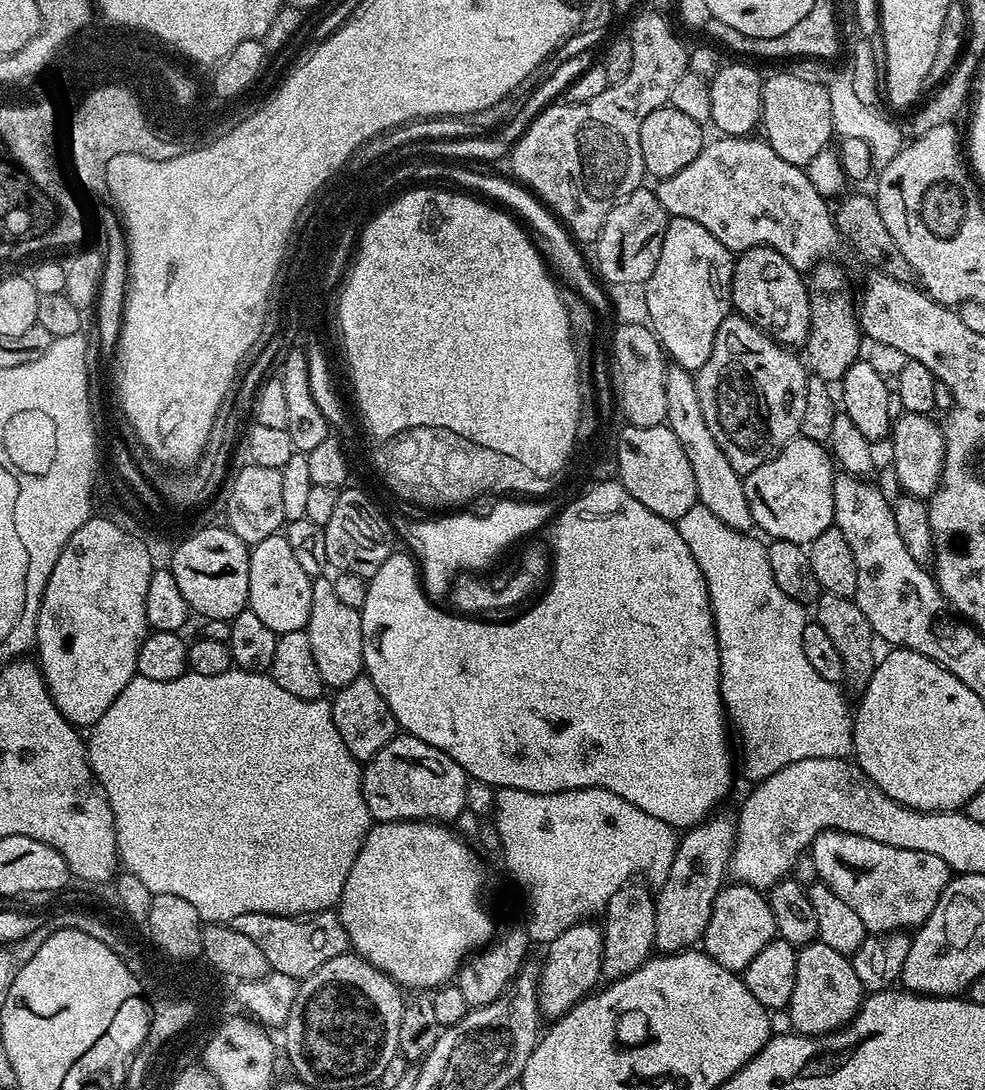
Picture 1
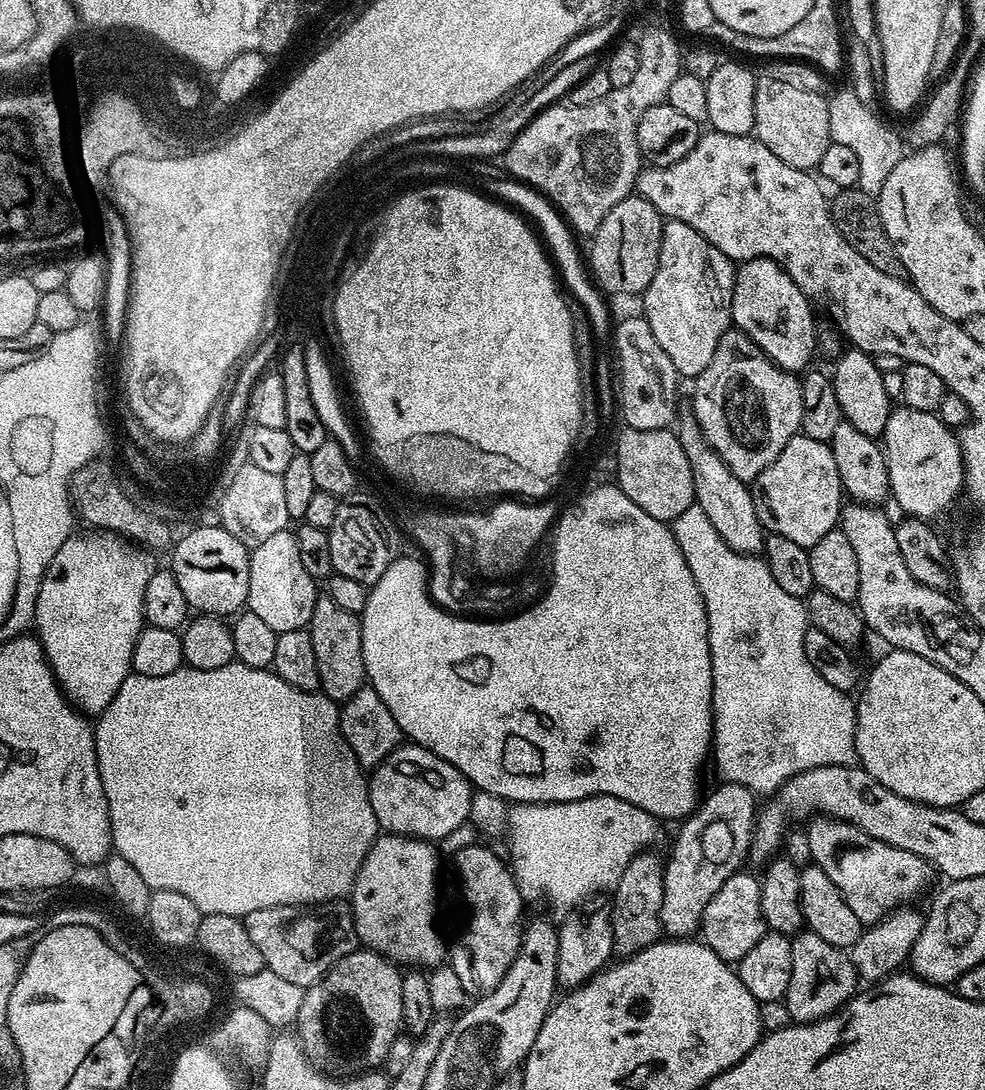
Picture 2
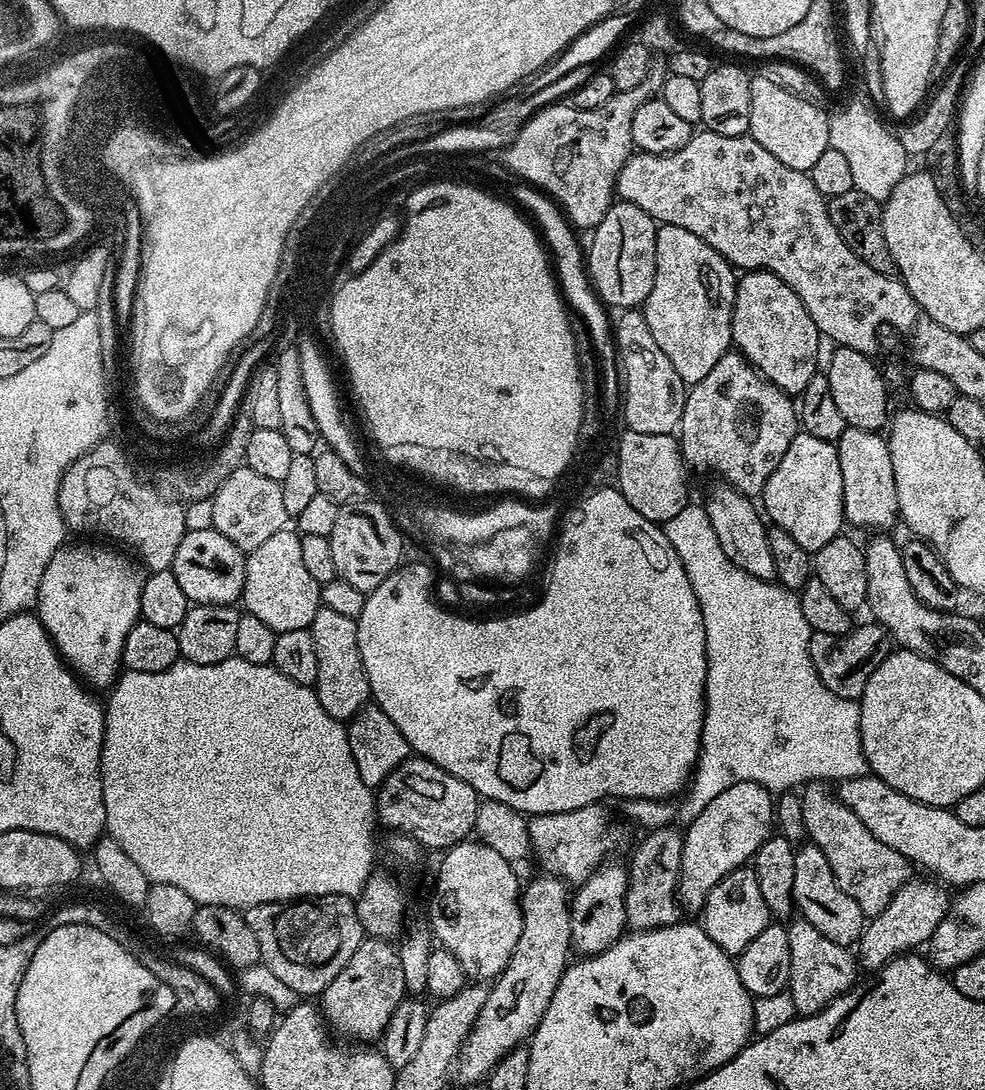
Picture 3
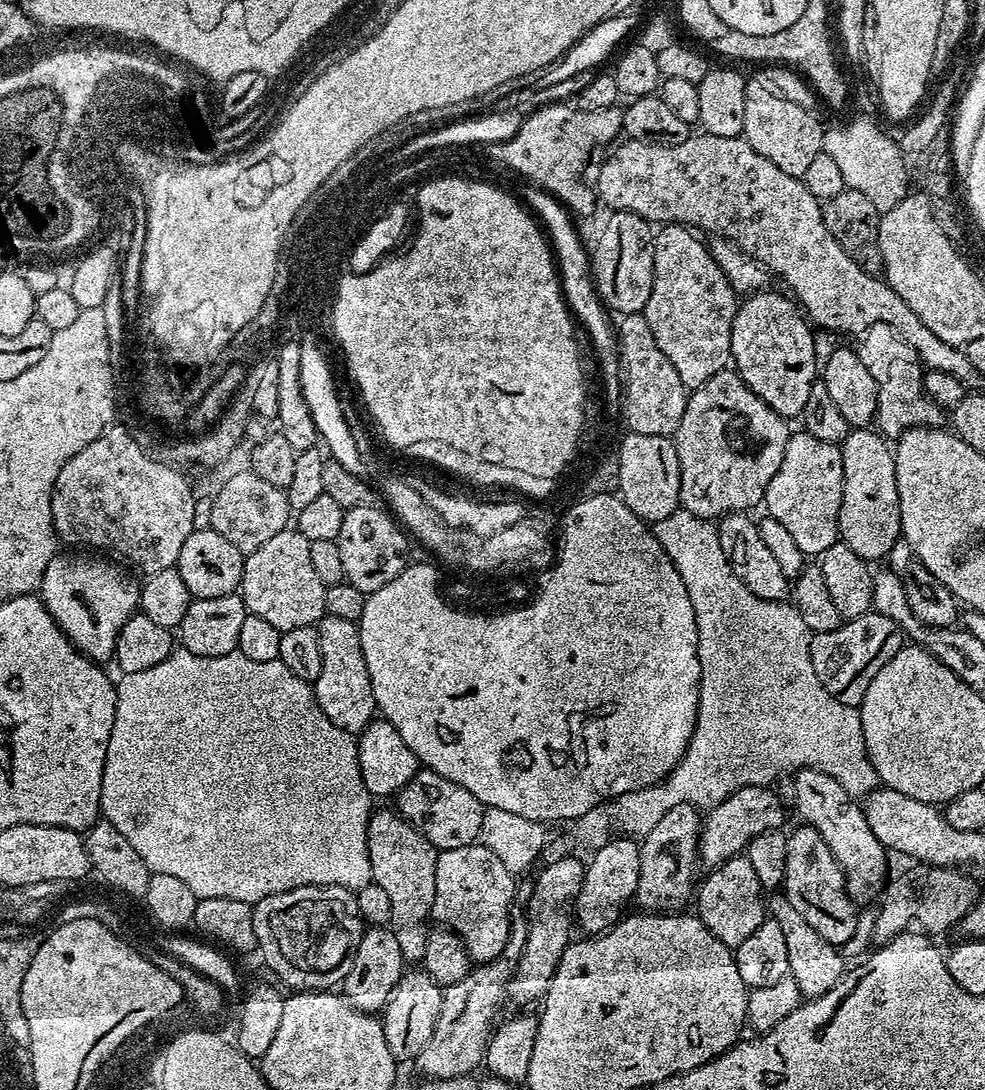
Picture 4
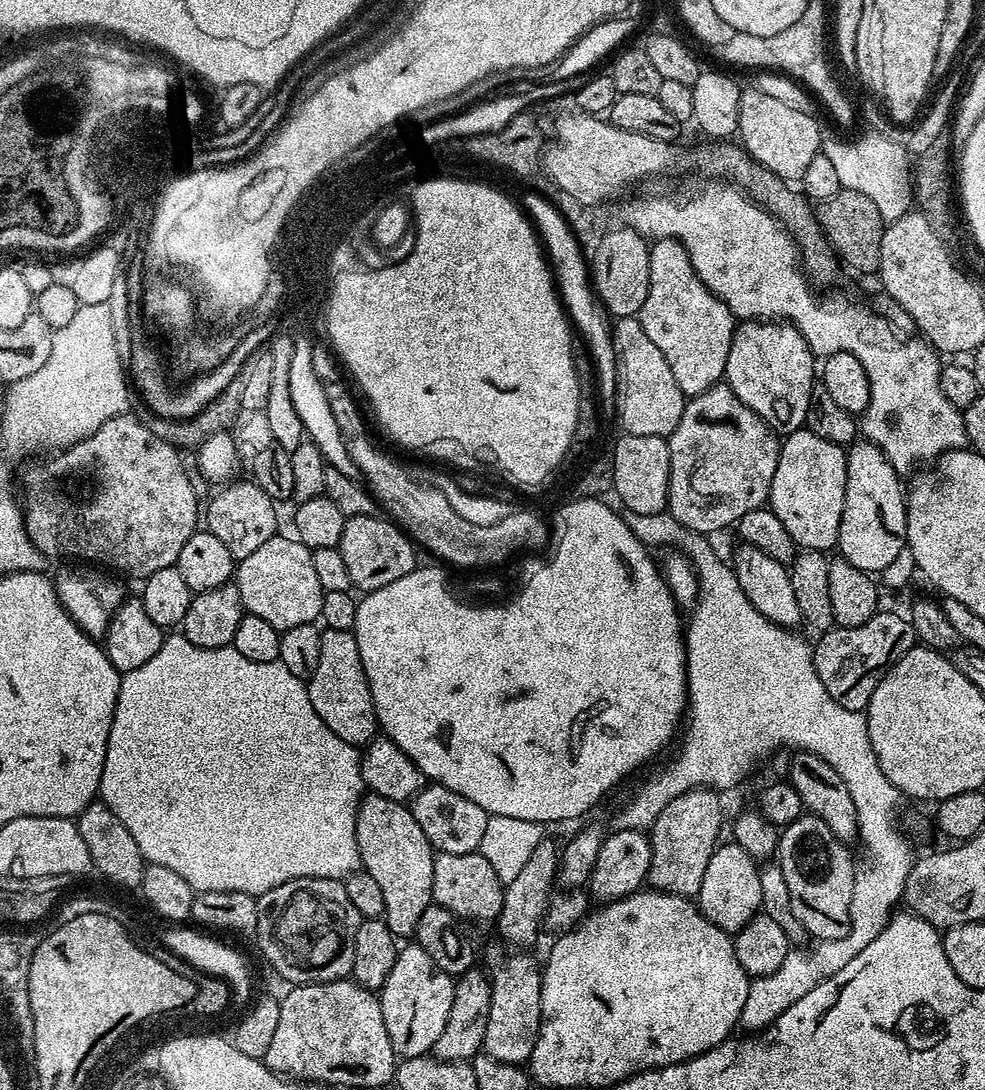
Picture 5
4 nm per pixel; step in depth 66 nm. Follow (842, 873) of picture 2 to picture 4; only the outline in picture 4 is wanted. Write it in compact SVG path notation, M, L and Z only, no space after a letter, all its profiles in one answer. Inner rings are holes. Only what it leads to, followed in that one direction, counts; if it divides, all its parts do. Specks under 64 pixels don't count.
M802 768L793 775L795 785L794 812L801 816L807 827L818 830L822 834L822 842L830 846L834 858L844 871L844 881L853 901L872 900L885 891L890 879L888 872L888 849L878 842L874 830L870 830L870 822L866 822L866 814L852 796L830 774L822 774L822 770Z

